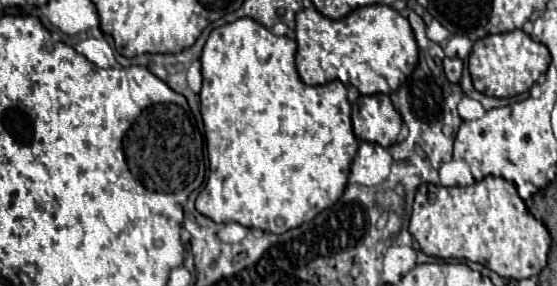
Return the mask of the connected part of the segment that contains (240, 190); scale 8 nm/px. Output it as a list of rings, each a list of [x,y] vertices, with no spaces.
[[[241,17],[233,23],[221,25],[217,29],[211,31],[205,47],[203,47],[203,55],[201,55],[201,71],[203,71],[203,89],[199,93],[201,97],[201,115],[203,115],[203,123],[205,123],[205,139],[207,139],[207,153],[209,153],[209,161],[211,161],[211,173],[207,179],[207,185],[201,189],[195,207],[201,215],[213,219],[215,223],[241,223],[249,229],[261,229],[261,231],[269,231],[269,233],[285,233],[293,227],[299,227],[303,223],[307,223],[309,219],[317,217],[325,207],[331,207],[345,191],[347,187],[347,177],[349,177],[349,167],[353,161],[353,155],[357,153],[359,141],[353,135],[353,125],[351,125],[351,105],[347,101],[347,89],[345,85],[335,79],[327,85],[305,85],[295,69],[295,51],[297,51],[297,43],[289,37],[279,37],[273,35],[267,27],[263,27],[261,23],[249,19],[249,17]]]

